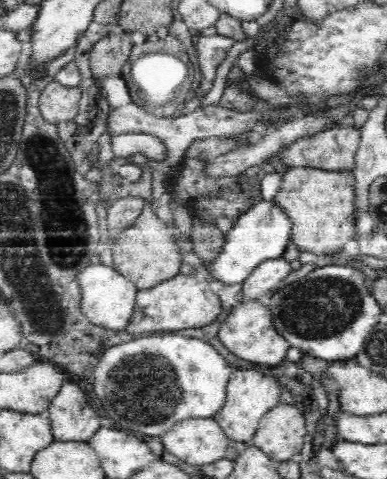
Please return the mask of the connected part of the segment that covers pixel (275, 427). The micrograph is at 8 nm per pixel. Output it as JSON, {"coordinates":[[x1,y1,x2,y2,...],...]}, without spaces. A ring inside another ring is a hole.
{"coordinates":[[280,403,262,417,250,443,262,449,270,459,282,462,290,460,294,454,300,454,304,437,306,437,306,424,302,412,292,404]]}

